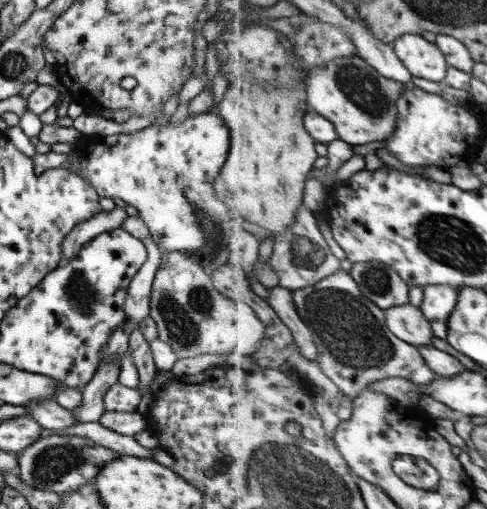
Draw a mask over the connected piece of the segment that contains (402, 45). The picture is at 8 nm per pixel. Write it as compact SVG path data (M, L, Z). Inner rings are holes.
M405 34L393 43L399 59L415 77L444 83L450 65L444 51L421 35Z

